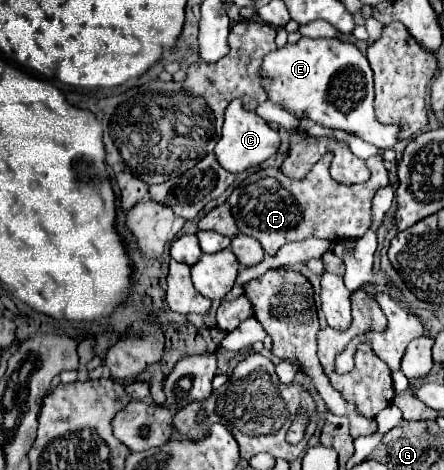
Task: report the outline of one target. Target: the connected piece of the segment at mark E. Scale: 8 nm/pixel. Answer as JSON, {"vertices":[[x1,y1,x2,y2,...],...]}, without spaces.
{"vertices":[[309,39,287,43,263,57,261,85,267,97,297,119,311,119,327,129,343,129,357,137,391,149,399,141,399,125,381,125,373,115,373,71,367,57,349,41]]}

